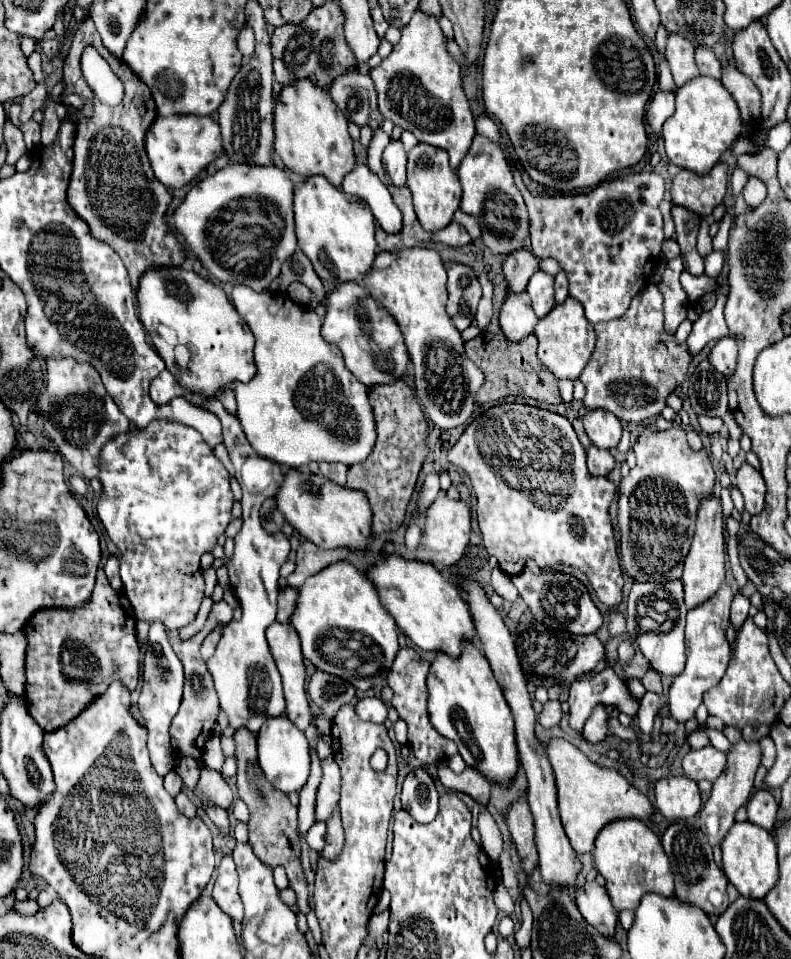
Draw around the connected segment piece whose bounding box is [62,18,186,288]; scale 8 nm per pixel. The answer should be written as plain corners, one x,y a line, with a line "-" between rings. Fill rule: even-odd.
84,18
76,30
70,50
64,58
64,90
66,94
78,94
94,104
92,116
78,120
76,142
74,142
74,170
68,186
68,204
74,212
90,226
92,234
108,244
120,254
126,270
130,274
132,286
138,286
138,276
148,268
148,264
182,264
186,252
182,250
176,234
168,230
164,212
172,200
172,194
160,180
152,174
152,168
144,150
146,128
156,118
156,106
150,90
142,80
128,68
126,62
112,56
100,42
100,34
90,18
-
86,44
92,44
104,60
110,64
112,72
122,80
126,96
122,104
114,110
94,100
80,74
80,56

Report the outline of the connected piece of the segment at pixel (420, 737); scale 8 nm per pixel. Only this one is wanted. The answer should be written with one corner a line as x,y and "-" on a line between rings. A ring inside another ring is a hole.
400,648
396,654
396,660
390,668
388,674
388,686
394,692
392,706
398,710
398,716
408,724
408,744
412,748
412,754
422,762
422,764
434,764
438,760
450,758
456,754
456,744
448,738
444,738
432,724
428,716
428,688
426,688
426,676
428,676
428,666
430,660
422,654
418,654
414,648

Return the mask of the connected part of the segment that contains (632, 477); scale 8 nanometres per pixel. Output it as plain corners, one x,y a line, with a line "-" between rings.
678,426
666,432
644,428
640,438
634,444
636,466
630,470
628,478
624,478
618,486
618,530
620,530
620,556
622,566
630,578
636,582
670,582
682,576
684,558
690,550
698,506
706,496
714,494
716,474
712,462
708,460
706,452
694,452
686,442
686,432

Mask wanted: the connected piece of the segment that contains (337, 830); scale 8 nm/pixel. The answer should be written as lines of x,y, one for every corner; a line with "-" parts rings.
340,808
334,810
334,814
330,816
330,820
326,820
326,824
328,824
328,836
326,836
326,846
322,850
322,856
330,856
330,860
332,860
334,856
338,856
338,852
342,850
342,844
344,844

